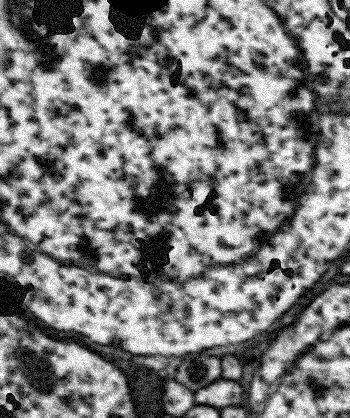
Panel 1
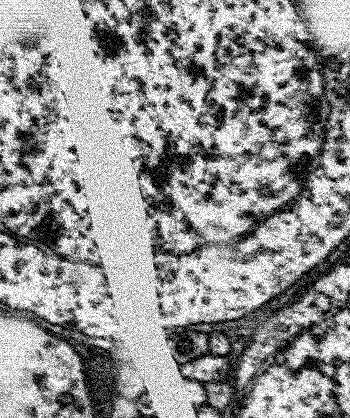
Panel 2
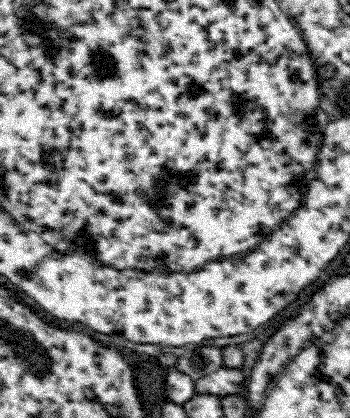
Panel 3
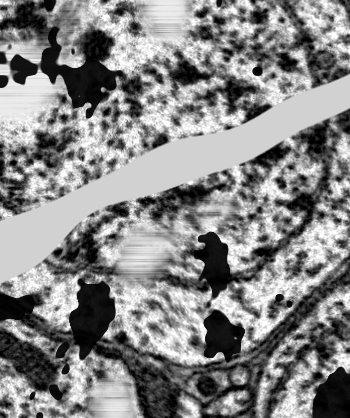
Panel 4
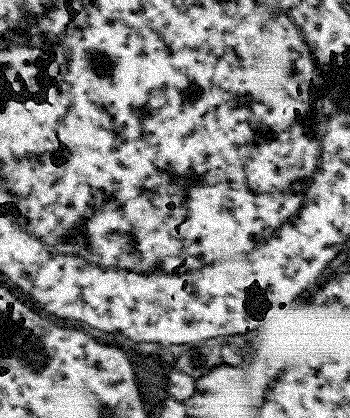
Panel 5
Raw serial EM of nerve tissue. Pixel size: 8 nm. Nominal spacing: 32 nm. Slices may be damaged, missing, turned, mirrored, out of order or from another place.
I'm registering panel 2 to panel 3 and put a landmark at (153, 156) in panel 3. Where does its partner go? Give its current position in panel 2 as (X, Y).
(158, 135)

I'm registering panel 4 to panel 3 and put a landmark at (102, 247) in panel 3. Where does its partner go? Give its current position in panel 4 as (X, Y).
(104, 251)

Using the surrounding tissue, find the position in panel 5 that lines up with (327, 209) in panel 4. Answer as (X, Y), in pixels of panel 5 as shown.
(321, 193)

